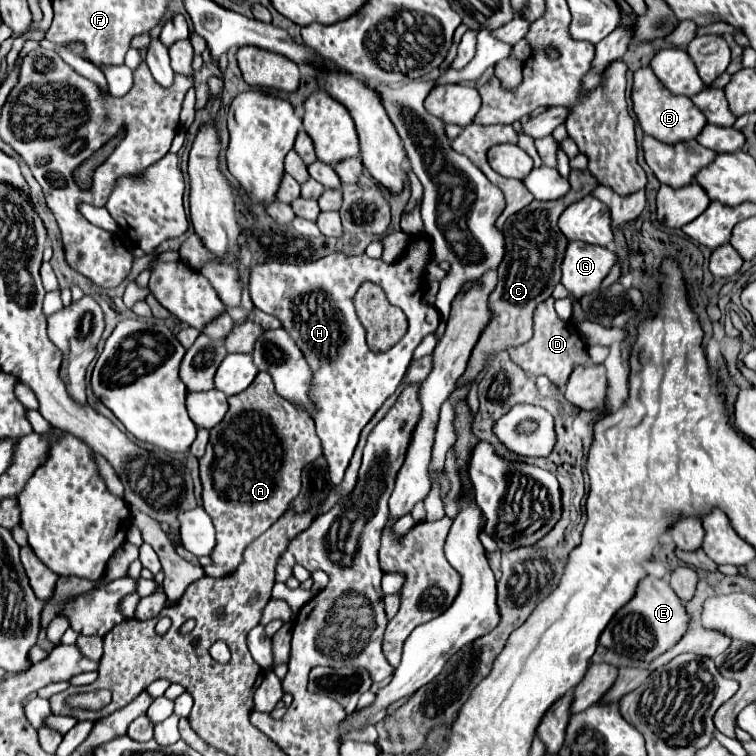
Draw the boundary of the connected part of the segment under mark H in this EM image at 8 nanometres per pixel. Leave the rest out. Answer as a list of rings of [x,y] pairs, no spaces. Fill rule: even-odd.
[[[414,236],[402,256],[392,264],[370,260],[366,254],[346,256],[334,252],[316,262],[266,262],[250,268],[248,288],[254,306],[282,322],[282,328],[294,338],[312,370],[308,396],[314,404],[316,434],[322,440],[334,486],[338,486],[344,478],[344,470],[350,464],[362,428],[404,378],[414,348],[440,324],[438,310],[422,302],[424,286],[428,282],[426,266],[430,260],[430,238]],[[362,282],[374,282],[381,286],[387,300],[398,306],[408,318],[406,336],[388,352],[374,354],[366,344],[366,330],[362,328],[362,322],[358,322],[358,314],[354,310],[354,294]]]

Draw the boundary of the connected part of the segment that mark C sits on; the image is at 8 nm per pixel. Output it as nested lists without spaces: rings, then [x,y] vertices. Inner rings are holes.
[[[572,170],[568,180],[572,188],[566,196],[552,202],[534,200],[506,220],[504,224],[506,252],[498,266],[498,284],[490,294],[492,318],[486,324],[486,330],[482,330],[478,338],[468,368],[464,376],[458,380],[458,386],[462,386],[468,380],[474,380],[476,374],[484,368],[488,358],[494,358],[500,350],[508,350],[512,346],[524,344],[532,336],[532,312],[540,302],[544,302],[552,294],[554,286],[560,282],[560,264],[568,246],[566,236],[560,232],[556,224],[558,216],[572,202],[582,200],[584,196],[592,194],[594,188],[598,188],[598,180],[590,174],[590,170]]]

